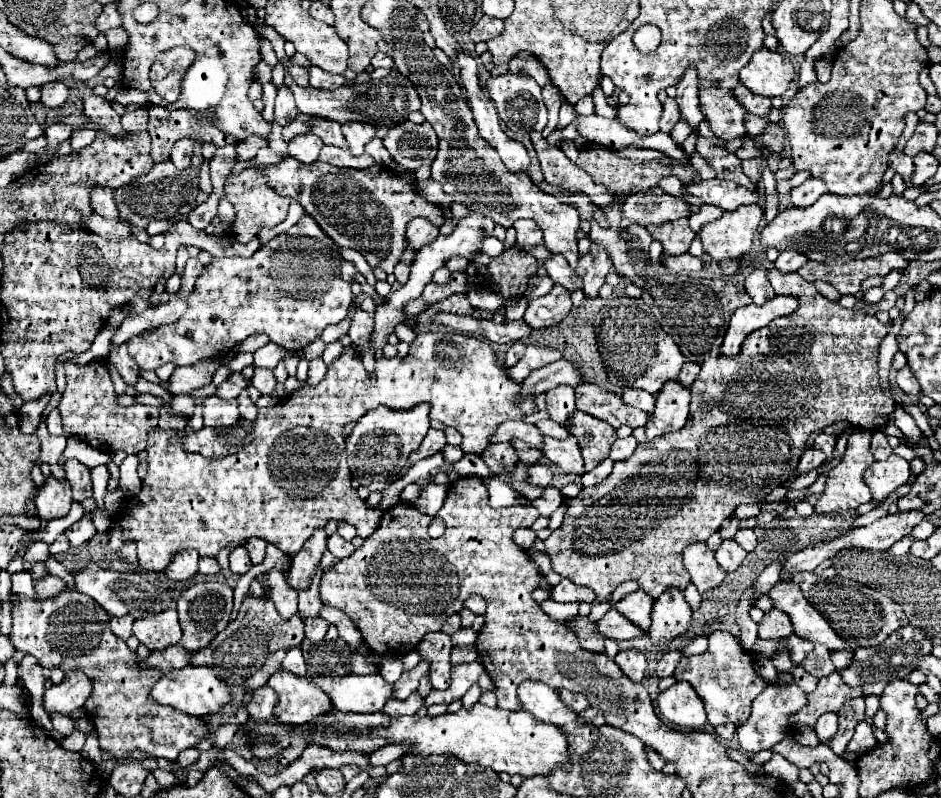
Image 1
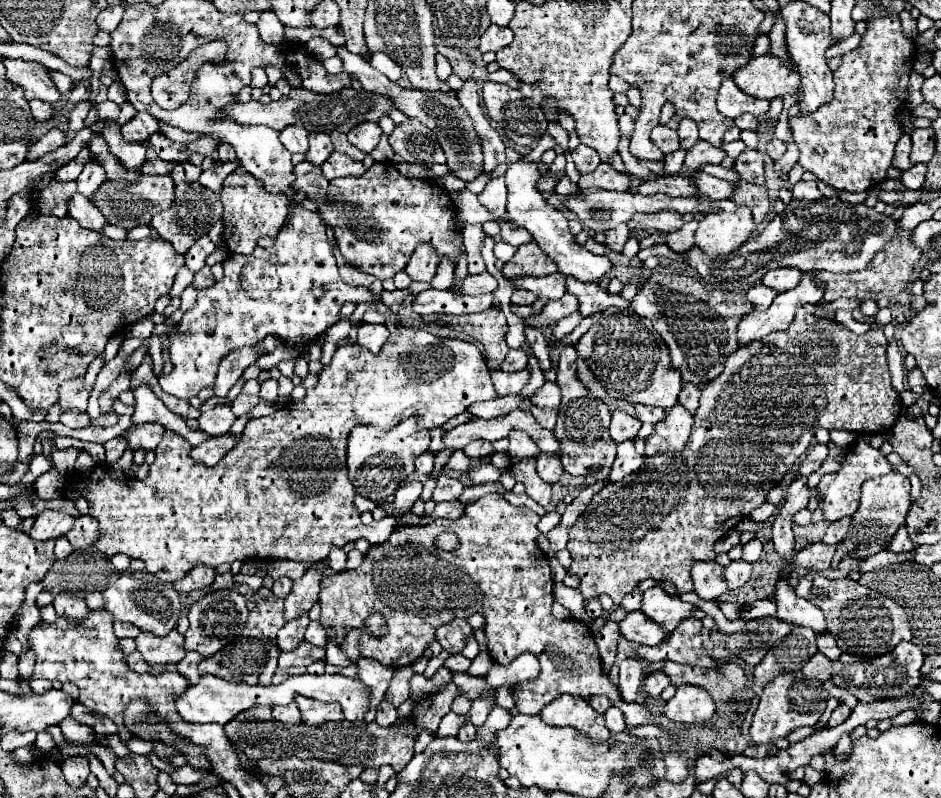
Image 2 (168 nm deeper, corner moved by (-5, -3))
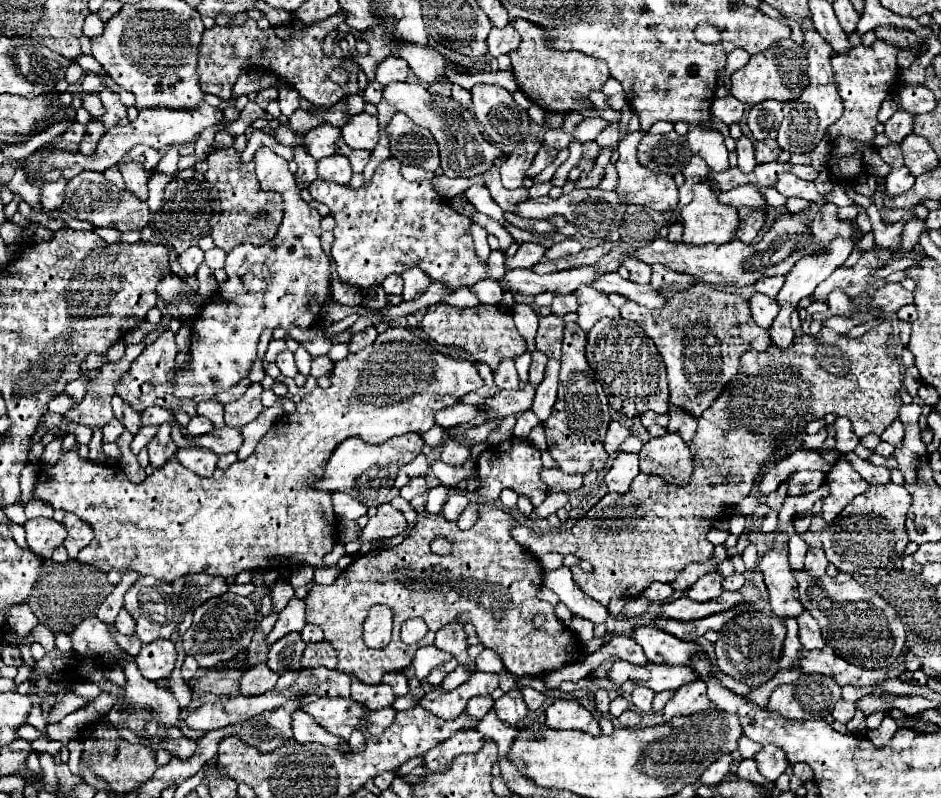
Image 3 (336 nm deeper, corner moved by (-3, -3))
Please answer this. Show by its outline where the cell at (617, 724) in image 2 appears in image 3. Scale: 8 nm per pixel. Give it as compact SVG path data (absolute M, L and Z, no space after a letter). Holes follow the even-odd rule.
M625 710L625 712L619 716L619 724L621 724L621 726L627 726L627 728L637 728L637 726L641 726L641 716L635 714L633 710Z

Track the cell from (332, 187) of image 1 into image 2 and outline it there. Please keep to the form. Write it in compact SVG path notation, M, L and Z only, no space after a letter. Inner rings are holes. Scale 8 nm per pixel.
M299 162L293 168L293 174L295 174L295 182L291 190L297 196L305 194L307 200L317 204L317 212L325 220L325 224L331 226L343 258L349 264L361 268L363 272L373 274L379 280L393 278L397 272L401 272L419 242L433 244L441 258L449 256L453 262L457 262L459 252L463 250L463 238L461 234L457 234L453 224L455 204L449 198L449 192L437 186L433 180L401 176L391 162L375 162L363 176L345 176L337 180L327 180L321 168L313 166L311 162Z

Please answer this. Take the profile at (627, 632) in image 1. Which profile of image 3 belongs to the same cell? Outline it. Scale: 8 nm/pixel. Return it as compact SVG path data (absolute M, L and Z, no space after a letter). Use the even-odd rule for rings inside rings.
M639 626L633 632L637 644L641 644L649 662L655 664L685 664L689 666L689 656L705 652L697 642L679 640L667 632L657 630L655 626Z

